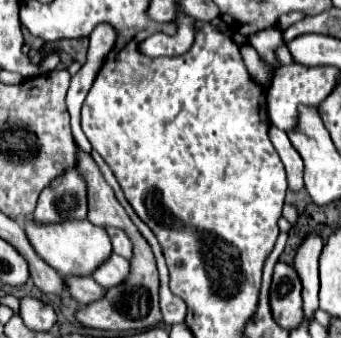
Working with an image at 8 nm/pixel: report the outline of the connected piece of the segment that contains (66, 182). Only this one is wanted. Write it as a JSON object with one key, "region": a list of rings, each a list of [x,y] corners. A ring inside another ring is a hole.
{"region":[[[77,167],[65,171],[41,191],[37,209],[31,217],[41,223],[61,223],[65,219],[87,217],[85,179],[77,171]]]}

